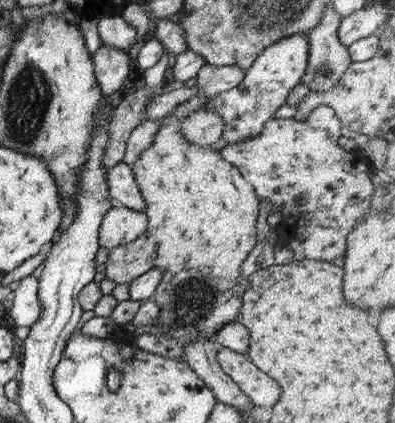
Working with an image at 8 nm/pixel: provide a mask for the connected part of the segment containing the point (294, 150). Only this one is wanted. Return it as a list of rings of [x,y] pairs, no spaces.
[[[320,105],[314,108],[312,112],[309,112],[309,115],[298,122],[292,118],[290,119],[275,119],[272,117],[264,122],[263,127],[260,129],[260,132],[256,136],[250,137],[249,139],[243,140],[243,142],[235,143],[226,143],[220,150],[219,153],[222,155],[222,158],[228,164],[232,164],[234,168],[238,168],[238,172],[246,183],[248,183],[252,188],[254,194],[256,194],[256,200],[260,202],[261,199],[266,199],[270,203],[270,213],[280,212],[282,214],[282,219],[279,222],[277,227],[279,235],[279,244],[286,246],[293,251],[294,256],[292,260],[321,260],[324,262],[330,262],[338,256],[343,256],[345,251],[345,241],[346,236],[352,231],[352,228],[356,226],[356,223],[368,212],[370,212],[370,200],[371,196],[374,193],[375,188],[373,188],[371,182],[371,167],[367,158],[361,157],[361,154],[357,150],[346,151],[342,149],[337,143],[336,140],[341,136],[340,132],[340,123],[339,118],[334,114],[334,111],[329,106]]]

